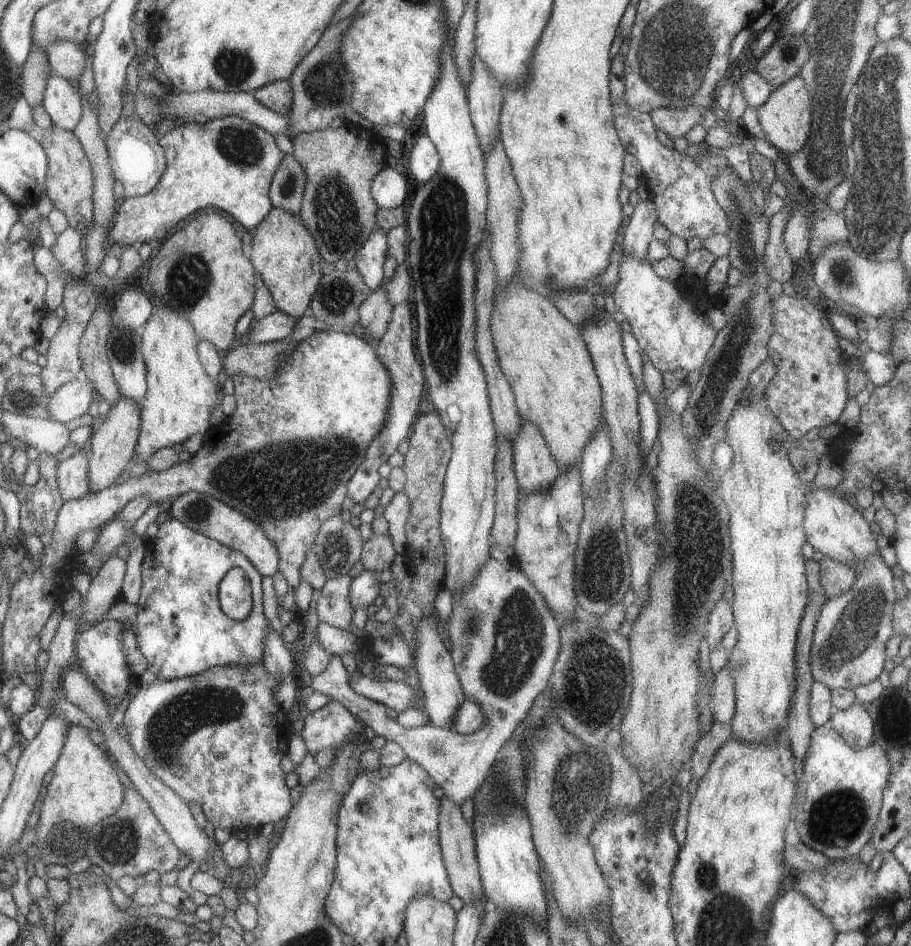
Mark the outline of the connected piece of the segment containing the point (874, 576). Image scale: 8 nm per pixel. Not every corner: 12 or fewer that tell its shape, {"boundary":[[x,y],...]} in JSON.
{"boundary":[[879,553],[822,605],[810,672],[827,689],[878,679],[894,577]]}

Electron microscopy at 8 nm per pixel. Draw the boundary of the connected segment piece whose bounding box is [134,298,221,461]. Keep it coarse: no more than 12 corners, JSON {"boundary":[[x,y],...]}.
{"boundary":[[151,298],[134,454],[205,436],[221,403],[185,318]]}

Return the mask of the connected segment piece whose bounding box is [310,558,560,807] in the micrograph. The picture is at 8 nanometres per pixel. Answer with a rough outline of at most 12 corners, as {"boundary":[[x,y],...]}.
{"boundary":[[491,559],[444,625],[485,725],[403,729],[331,655],[311,689],[401,746],[451,803],[473,799],[549,685],[559,624]]}

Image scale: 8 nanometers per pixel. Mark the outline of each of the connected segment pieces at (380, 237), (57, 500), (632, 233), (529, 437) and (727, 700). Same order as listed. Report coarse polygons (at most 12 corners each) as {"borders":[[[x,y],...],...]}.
{"borders":[[[376,227],[351,263],[371,291],[385,282],[386,233]],[[37,455],[39,480],[14,486],[20,528],[43,547],[63,505],[55,458]],[[640,201],[623,232],[623,254],[646,258],[656,210]],[[522,419],[512,446],[518,490],[527,495],[556,482],[541,434]],[[723,666],[714,674],[712,718],[732,721],[734,689]]]}

